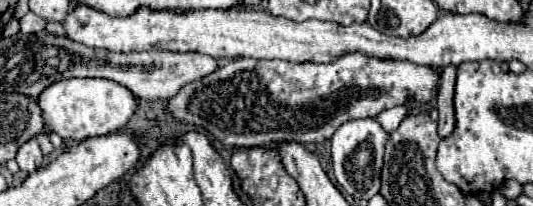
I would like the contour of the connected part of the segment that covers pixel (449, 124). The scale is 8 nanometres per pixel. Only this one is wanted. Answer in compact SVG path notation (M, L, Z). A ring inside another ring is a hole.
M455 66L443 68L441 74L441 88L437 94L437 110L439 110L439 136L449 138L455 130Z

